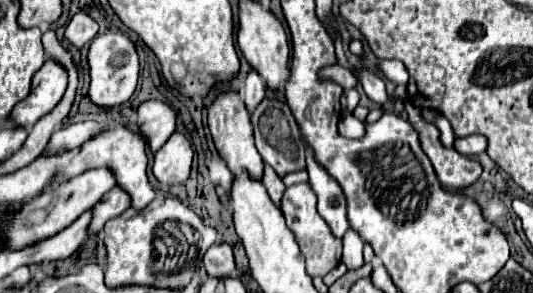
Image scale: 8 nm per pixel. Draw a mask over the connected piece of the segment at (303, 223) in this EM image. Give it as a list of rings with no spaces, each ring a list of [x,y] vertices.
[[[298,183],[292,185],[284,191],[282,197],[282,213],[286,217],[286,223],[290,227],[290,231],[296,237],[296,243],[300,245],[300,253],[306,259],[306,271],[316,277],[324,277],[328,271],[332,271],[342,257],[342,241],[336,239],[330,233],[330,227],[326,225],[326,221],[318,215],[316,211],[316,193],[312,191],[312,187],[308,183]]]

